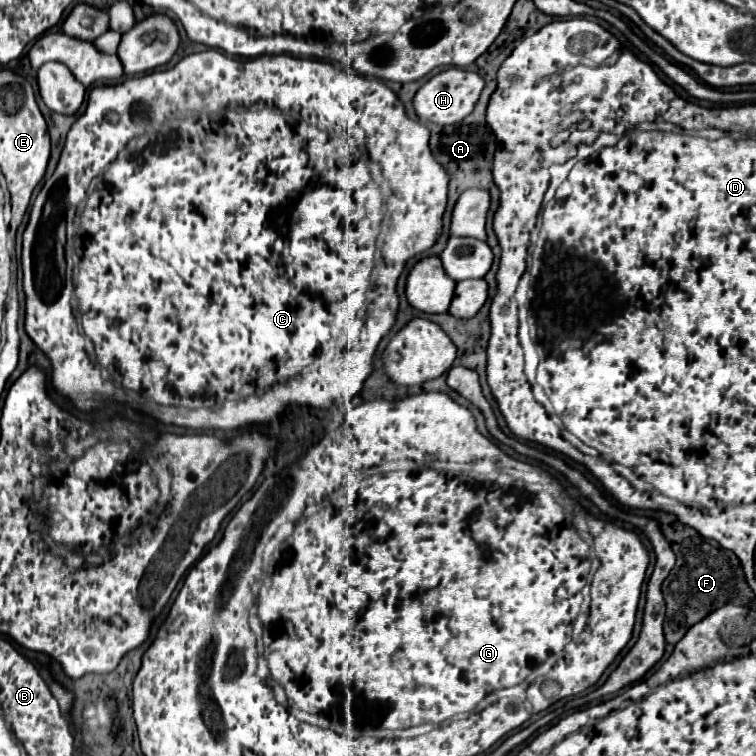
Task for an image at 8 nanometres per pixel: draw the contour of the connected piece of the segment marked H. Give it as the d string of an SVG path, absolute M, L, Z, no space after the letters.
M448 68L448 70L442 70L440 74L432 76L416 92L416 96L412 100L414 112L416 112L416 116L422 122L432 122L432 124L440 124L440 126L444 126L444 124L456 124L456 122L464 120L472 112L472 108L474 108L474 104L476 104L476 100L480 96L480 92L482 92L482 88L484 88L484 80L476 72L472 72L472 70L466 70L466 68Z

